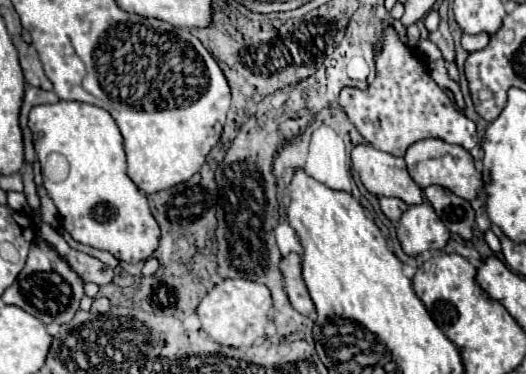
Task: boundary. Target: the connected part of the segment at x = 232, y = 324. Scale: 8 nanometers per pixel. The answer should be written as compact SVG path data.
M245 278L223 280L213 286L207 296L201 300L197 314L201 318L203 330L221 346L253 346L259 338L265 336L265 328L269 324L269 314L273 308L271 292L265 284L251 282Z

